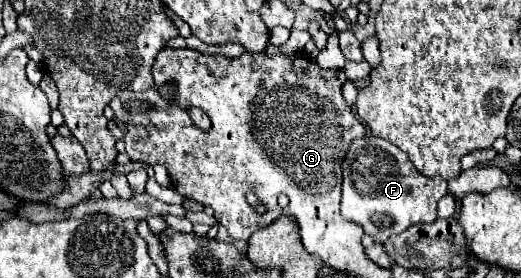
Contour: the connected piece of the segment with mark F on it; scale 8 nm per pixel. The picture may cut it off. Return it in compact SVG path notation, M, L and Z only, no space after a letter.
M374 135L352 141L342 175L342 217L362 225L376 243L384 243L420 221L436 221L438 199L448 193L444 179L422 175L402 149Z

